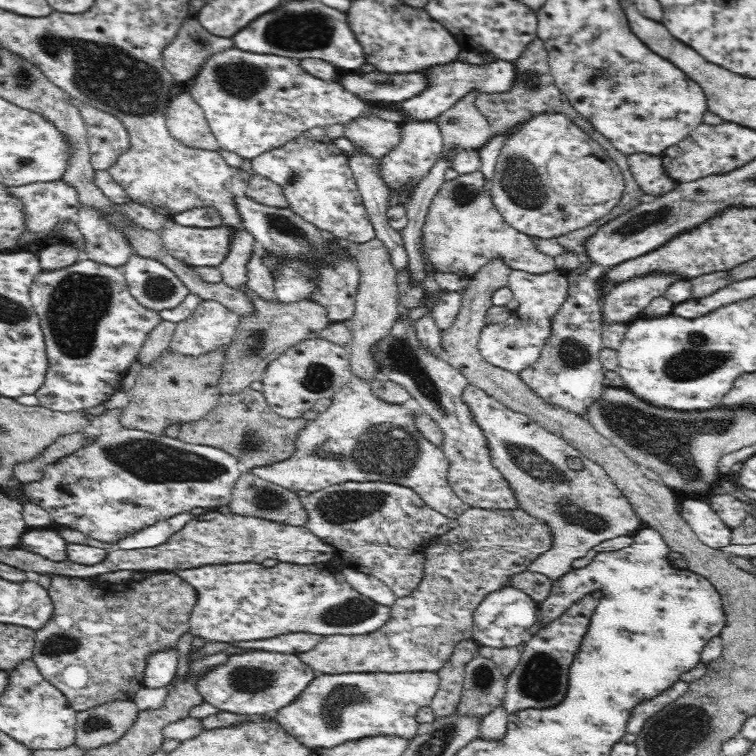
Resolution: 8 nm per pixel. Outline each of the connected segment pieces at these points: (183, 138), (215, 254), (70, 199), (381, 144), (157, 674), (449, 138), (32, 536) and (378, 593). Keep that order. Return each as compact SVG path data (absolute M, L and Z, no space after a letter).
M188 91L182 92L167 104L167 128L176 140L188 147L220 150L202 107L196 104Z
M173 222L167 228L159 230L159 233L169 254L193 268L217 267L224 262L224 258L229 252L231 230L227 226L200 228Z
M62 179L54 182L40 182L18 187L8 186L7 190L11 192L12 196L19 197L20 201L22 201L23 210L24 213L26 213L24 221L27 223L27 231L33 234L33 236L37 236L37 238L44 239L45 237L50 237L50 234L52 234L60 224L75 221L77 212L81 206L80 199L78 198L78 190L75 190L74 186L69 186L69 183Z
M371 113L366 117L358 117L343 125L343 137L354 142L363 154L372 158L380 158L390 153L402 138L401 124L389 122Z
M176 649L156 652L149 658L144 676L146 688L166 688L178 675L178 653Z
M471 93L456 101L433 121L442 132L444 160L453 162L460 151L478 150L493 137L488 120L476 107L479 94Z
M50 528L30 529L22 536L23 550L30 550L40 554L40 557L50 558L57 562L63 562L68 559L66 557L67 543L65 539Z
M345 567L338 570L360 595L366 596L373 602L388 608L392 607L392 604L396 602L396 594L379 578Z

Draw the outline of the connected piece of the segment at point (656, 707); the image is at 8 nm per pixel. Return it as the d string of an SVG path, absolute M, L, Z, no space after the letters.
M680 680L670 690L658 694L652 700L646 700L646 702L638 704L638 708L632 710L632 718L630 718L628 726L626 726L626 732L638 735L649 718L652 718L654 714L668 706L669 703L676 702L681 695L688 691L689 686L689 682Z

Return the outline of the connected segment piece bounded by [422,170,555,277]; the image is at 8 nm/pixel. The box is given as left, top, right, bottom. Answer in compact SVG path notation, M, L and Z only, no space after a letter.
M482 171L472 174L461 174L450 182L444 182L440 191L434 196L426 215L422 234L424 235L424 252L428 253L428 260L432 261L433 268L440 272L452 272L462 277L469 277L478 272L488 261L501 258L509 268L521 270L530 274L542 274L555 269L555 260L552 255L544 254L532 244L531 237L512 228L496 205L492 202L492 196L483 187L486 178Z

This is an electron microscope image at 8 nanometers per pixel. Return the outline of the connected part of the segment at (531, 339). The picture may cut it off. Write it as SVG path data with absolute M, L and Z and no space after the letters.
M507 318L502 322L487 324L482 328L478 339L478 348L483 358L498 368L519 373L526 370L533 362L538 360L542 352L544 343L551 336L552 318L536 318L528 322L528 320L520 320L520 318Z

